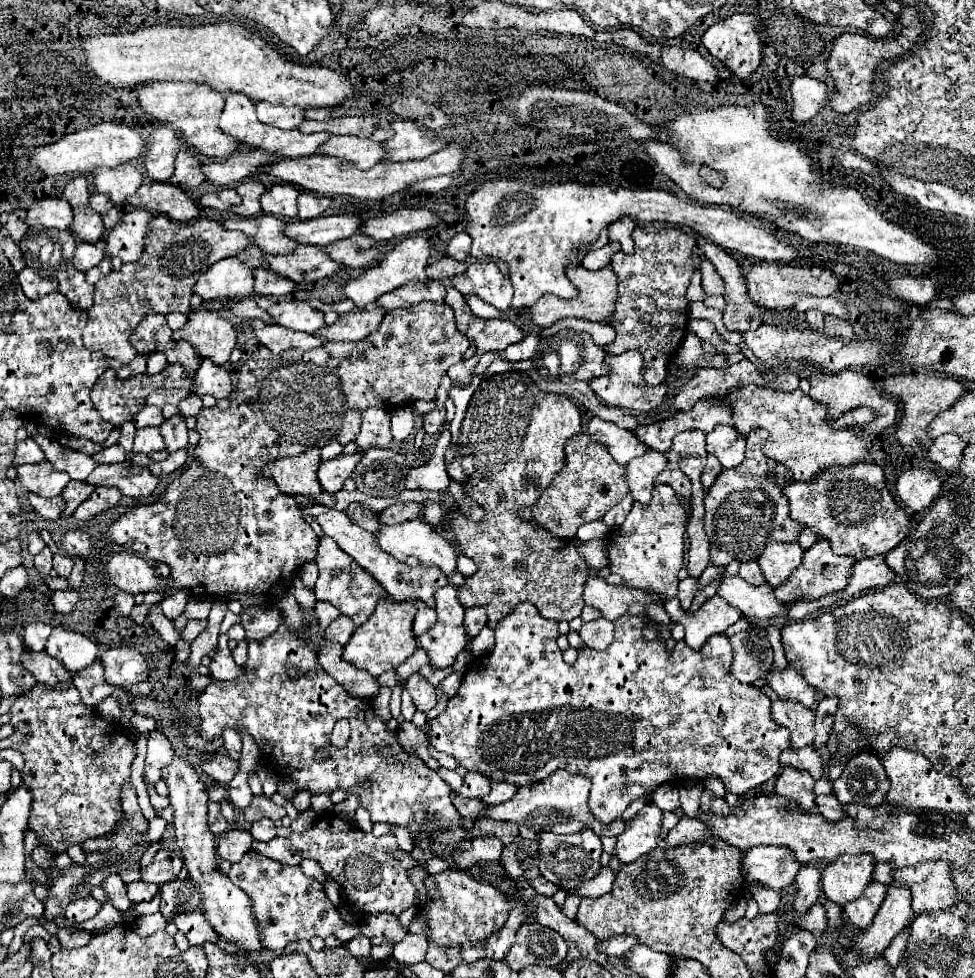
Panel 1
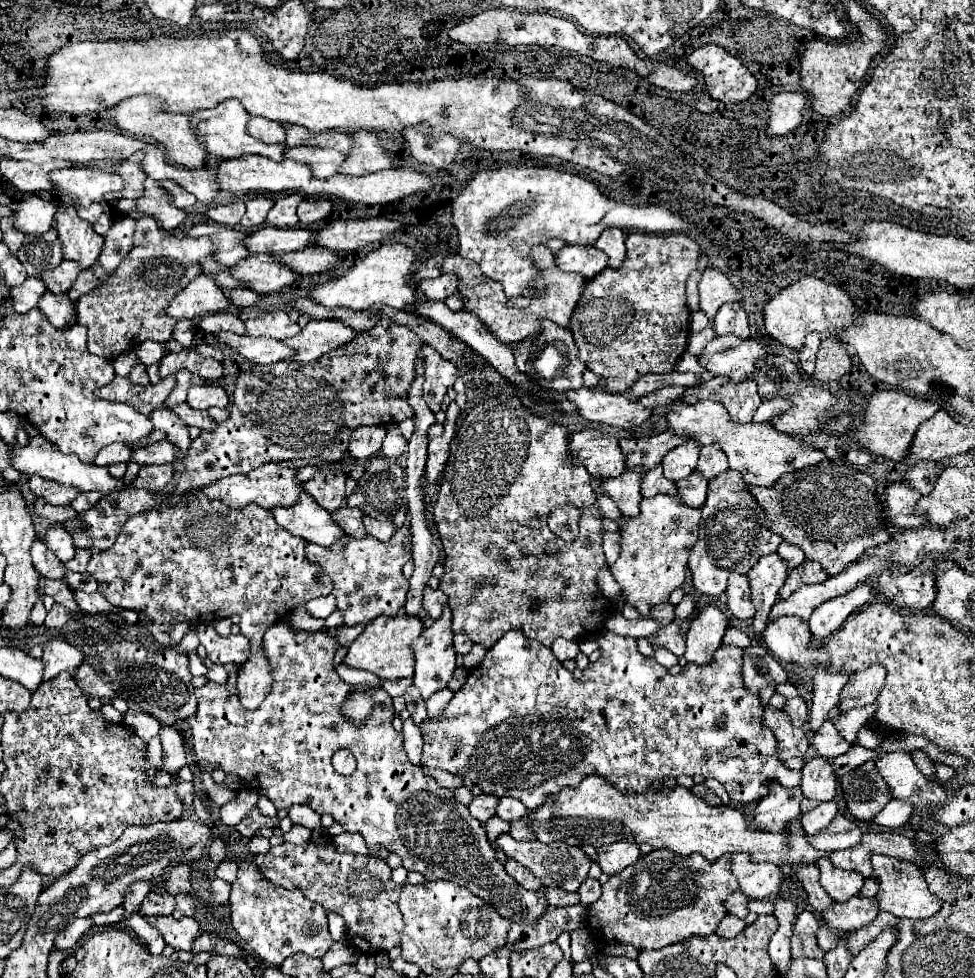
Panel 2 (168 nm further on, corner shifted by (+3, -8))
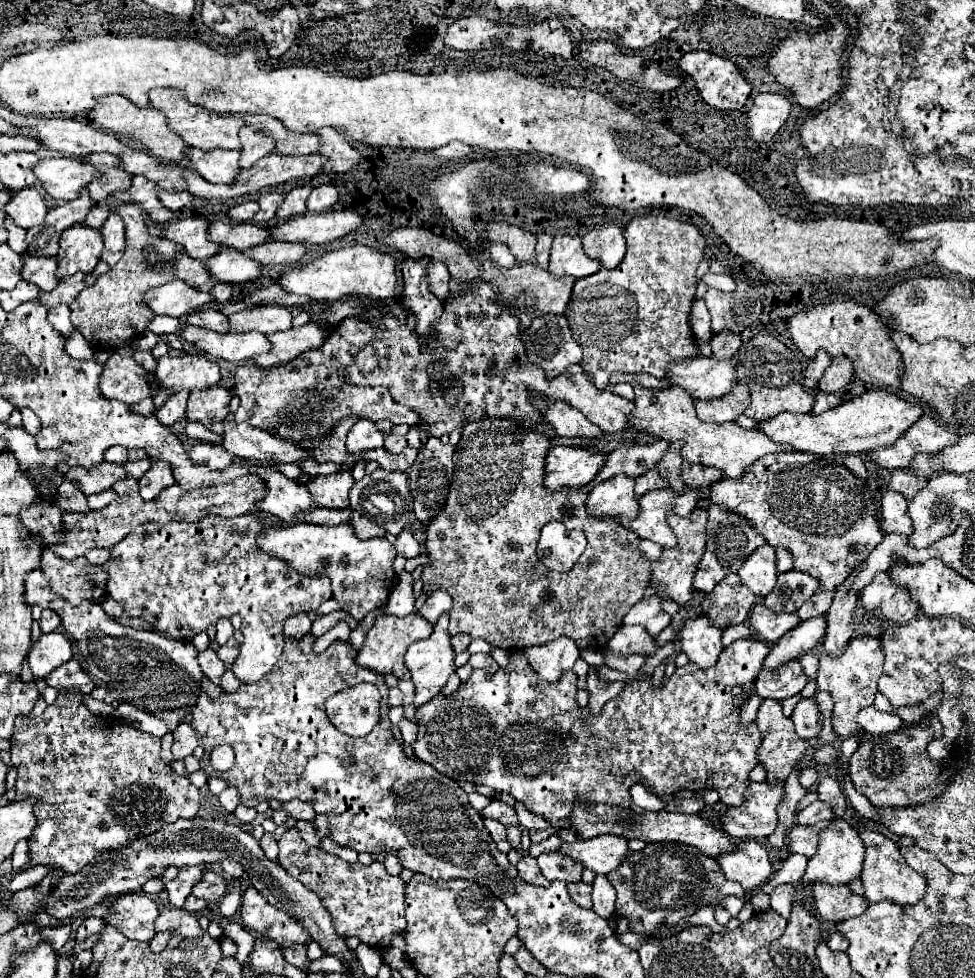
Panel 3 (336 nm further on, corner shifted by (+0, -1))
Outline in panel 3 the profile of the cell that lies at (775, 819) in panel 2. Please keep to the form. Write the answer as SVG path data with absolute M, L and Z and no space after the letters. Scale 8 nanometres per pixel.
M751 782L749 790L745 792L745 802L737 808L729 808L719 814L719 826L733 838L767 838L773 834L777 826L777 806L783 798L783 782L777 786L769 786L767 782Z

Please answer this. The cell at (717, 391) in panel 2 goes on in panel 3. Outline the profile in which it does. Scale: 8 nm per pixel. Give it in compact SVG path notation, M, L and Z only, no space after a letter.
M735 384L729 394L711 402L695 402L697 416L703 422L727 422L743 414L749 406L749 388L745 384Z

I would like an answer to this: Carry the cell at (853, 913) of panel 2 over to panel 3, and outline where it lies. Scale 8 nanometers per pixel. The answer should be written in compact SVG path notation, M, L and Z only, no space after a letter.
M813 884L813 898L817 902L819 918L833 924L855 918L863 914L869 906L867 898L853 894L847 884Z

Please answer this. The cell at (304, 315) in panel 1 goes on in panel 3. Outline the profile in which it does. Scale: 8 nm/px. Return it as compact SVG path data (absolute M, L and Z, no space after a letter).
M255 306L229 316L231 332L257 330L261 334L271 334L291 328L291 314L283 306Z

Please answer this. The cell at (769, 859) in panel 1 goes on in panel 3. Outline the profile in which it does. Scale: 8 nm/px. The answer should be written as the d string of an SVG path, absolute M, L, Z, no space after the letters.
M743 840L737 850L719 854L717 864L731 882L739 882L747 892L761 886L771 876L771 862L767 850L757 840Z

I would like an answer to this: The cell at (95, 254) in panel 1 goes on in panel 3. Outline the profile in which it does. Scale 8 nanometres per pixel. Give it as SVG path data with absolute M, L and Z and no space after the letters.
M23 254L23 270L21 270L21 278L25 282L35 284L39 290L49 292L57 286L57 260L55 258L35 258L29 254Z

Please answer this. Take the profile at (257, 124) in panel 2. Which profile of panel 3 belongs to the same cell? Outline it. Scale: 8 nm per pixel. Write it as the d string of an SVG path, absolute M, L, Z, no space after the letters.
M247 126L239 130L239 140L241 140L241 168L255 166L257 160L261 160L269 150L275 148L275 142L269 136L263 136L261 132L255 132Z

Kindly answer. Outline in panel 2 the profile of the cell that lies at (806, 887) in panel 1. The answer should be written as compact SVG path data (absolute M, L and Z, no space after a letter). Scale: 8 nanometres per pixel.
M802 911L796 917L792 935L792 957L824 957L824 951L816 945L816 931L820 923L812 911Z

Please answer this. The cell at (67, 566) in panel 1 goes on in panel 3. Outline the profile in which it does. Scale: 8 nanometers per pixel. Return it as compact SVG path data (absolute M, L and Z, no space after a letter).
M39 570L29 572L25 580L25 594L31 606L55 610L61 618L65 632L77 642L81 656L87 662L87 672L101 686L115 690L119 698L167 724L173 732L187 714L193 712L201 694L203 672L197 664L197 650L191 642L169 640L153 630L135 630L109 618L97 602L83 602L71 606L63 598L57 598Z

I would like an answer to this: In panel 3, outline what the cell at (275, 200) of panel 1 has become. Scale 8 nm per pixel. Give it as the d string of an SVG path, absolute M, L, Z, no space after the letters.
M305 184L305 186L299 186L299 188L293 188L287 196L285 196L285 202L279 206L277 210L277 218L281 220L289 220L293 216L299 216L299 214L305 214L307 212L307 196L311 194L311 186Z

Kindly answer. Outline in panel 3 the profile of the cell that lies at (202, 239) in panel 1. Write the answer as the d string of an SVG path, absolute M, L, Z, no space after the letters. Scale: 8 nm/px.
M123 204L113 212L121 214L125 222L125 256L107 274L99 276L95 286L81 290L69 306L75 328L91 342L91 346L97 348L117 348L147 330L153 312L143 304L143 292L175 278L171 260L177 252L181 252L181 246L175 242L147 234L147 224L137 204Z

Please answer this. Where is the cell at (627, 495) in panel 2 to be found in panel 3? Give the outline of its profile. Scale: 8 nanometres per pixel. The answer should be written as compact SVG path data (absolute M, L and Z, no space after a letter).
M621 474L597 484L585 500L587 514L591 514L593 518L619 520L625 516L633 520L639 514L639 500L635 498L633 482L633 478Z

